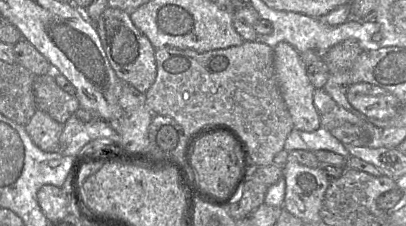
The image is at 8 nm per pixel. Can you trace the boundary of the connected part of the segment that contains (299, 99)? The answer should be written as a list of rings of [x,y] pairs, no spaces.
[[[287,42],[274,48],[274,69],[278,87],[291,115],[294,129],[314,132],[321,126],[320,114],[313,103],[315,88],[299,52]]]

